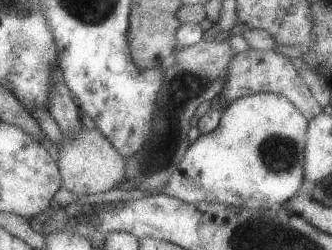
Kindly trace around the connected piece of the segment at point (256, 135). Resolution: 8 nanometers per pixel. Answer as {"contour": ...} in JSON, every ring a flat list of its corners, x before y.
{"contour":[[264,92,239,97,224,109,214,131,200,134,197,141,188,146,178,169,160,189,148,191,135,188,123,191,114,188,102,193,79,195,62,187,56,193,49,211,32,218,30,228,42,234,51,213,73,204,117,204,161,194,188,203,214,202,255,211,270,210,288,201,303,187,308,122,284,95]]}

